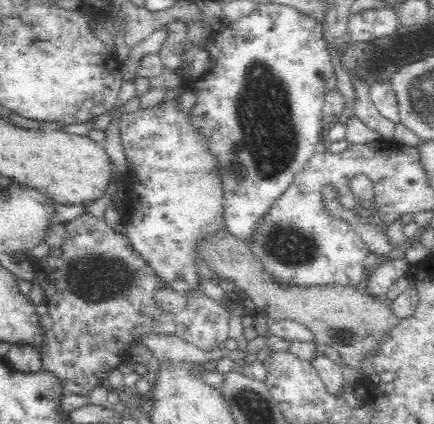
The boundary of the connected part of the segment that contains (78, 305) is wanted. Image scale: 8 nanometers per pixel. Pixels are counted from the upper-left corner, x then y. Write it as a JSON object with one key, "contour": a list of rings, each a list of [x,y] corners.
{"contour":[[[84,212],[70,222],[65,222],[65,235],[60,248],[60,256],[48,254],[35,261],[31,284],[38,284],[44,290],[49,315],[54,323],[46,332],[41,365],[44,372],[53,374],[61,382],[65,392],[88,397],[110,372],[129,361],[132,346],[142,344],[144,338],[150,336],[176,336],[182,342],[206,352],[216,350],[228,338],[231,314],[200,288],[186,289],[185,303],[177,311],[160,307],[156,303],[156,294],[166,288],[166,281],[134,249],[128,233],[110,228],[104,219]]]}

